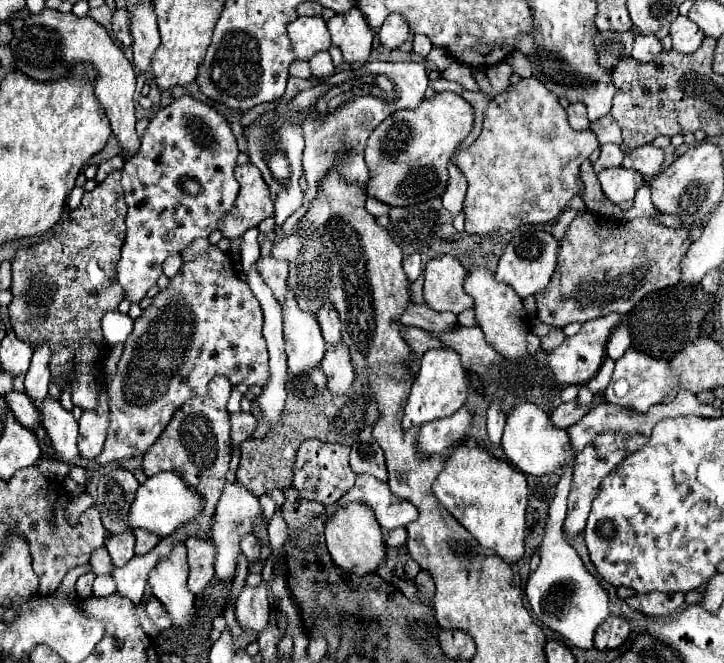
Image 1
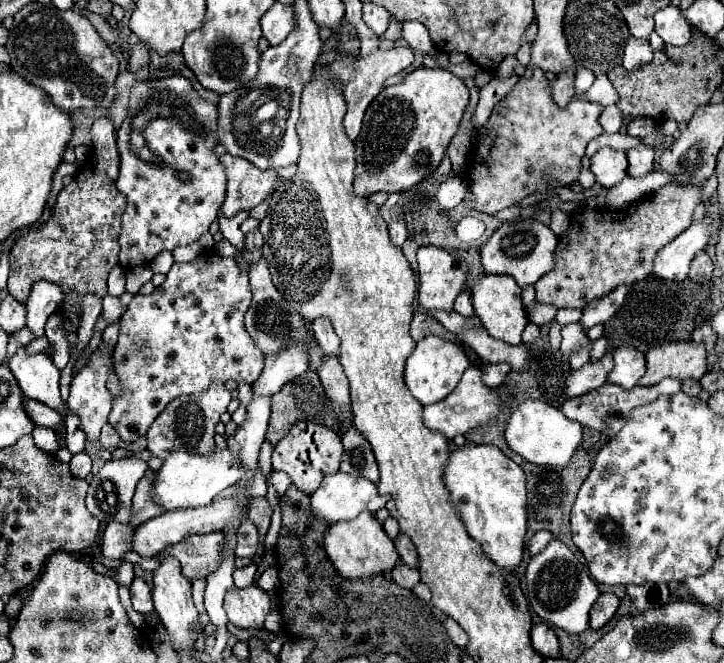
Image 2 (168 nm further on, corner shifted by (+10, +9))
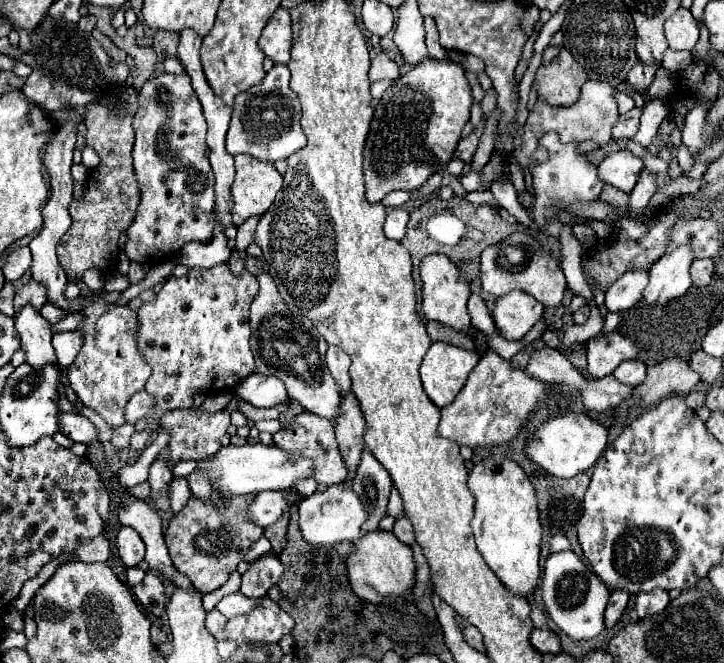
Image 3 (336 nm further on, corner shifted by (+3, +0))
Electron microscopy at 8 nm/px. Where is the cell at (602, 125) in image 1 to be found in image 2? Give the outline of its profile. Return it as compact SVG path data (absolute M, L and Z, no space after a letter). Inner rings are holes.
M609 105L603 109L599 123L607 133L617 133L623 127L623 113L619 111L617 105Z

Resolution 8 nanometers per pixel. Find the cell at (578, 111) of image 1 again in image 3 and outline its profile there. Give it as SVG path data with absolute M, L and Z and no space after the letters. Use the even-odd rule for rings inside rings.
M562 48L560 54L546 66L540 66L534 82L538 84L540 100L550 106L572 106L580 96L582 84L588 80L588 74L572 54Z

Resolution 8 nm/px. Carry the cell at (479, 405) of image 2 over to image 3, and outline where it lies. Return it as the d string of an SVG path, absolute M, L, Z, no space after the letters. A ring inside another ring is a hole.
M488 350L478 362L478 366L470 372L456 400L442 408L438 434L458 442L460 446L466 444L470 448L504 444L518 434L522 422L528 418L530 410L534 408L538 398L544 396L544 392L544 382L530 378L524 370L514 370L510 362Z

